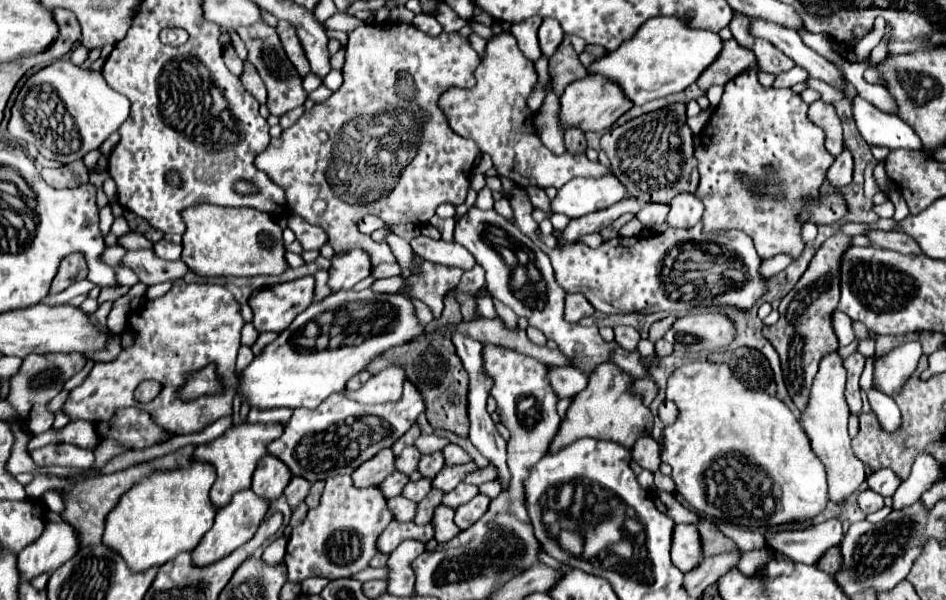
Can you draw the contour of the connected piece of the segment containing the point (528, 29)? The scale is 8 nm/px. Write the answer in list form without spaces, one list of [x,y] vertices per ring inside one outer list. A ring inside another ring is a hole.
[[[527,18],[523,22],[512,24],[509,32],[515,36],[519,50],[529,58],[537,60],[541,56],[539,44],[537,44],[537,30],[541,26],[541,18]]]

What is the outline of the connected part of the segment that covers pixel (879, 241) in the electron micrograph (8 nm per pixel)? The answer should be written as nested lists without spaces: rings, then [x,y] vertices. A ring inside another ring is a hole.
[[[869,232],[867,234],[875,246],[879,248],[887,248],[887,250],[895,250],[895,252],[903,252],[903,254],[921,254],[919,244],[903,232]]]

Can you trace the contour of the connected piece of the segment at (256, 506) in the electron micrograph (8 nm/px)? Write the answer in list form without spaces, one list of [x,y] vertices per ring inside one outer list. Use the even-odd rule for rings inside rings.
[[[251,488],[237,492],[227,506],[217,510],[213,528],[201,538],[199,546],[193,550],[193,562],[197,566],[207,566],[211,562],[217,562],[217,560],[229,556],[235,548],[243,546],[243,542],[249,542],[253,538],[253,534],[257,532],[261,520],[265,518],[267,510],[269,510],[269,502],[265,498],[259,498],[257,494],[253,494]]]

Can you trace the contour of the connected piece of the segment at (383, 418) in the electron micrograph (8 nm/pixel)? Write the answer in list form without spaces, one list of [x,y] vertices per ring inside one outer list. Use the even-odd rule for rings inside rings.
[[[405,382],[403,398],[395,404],[365,406],[349,400],[345,394],[331,394],[315,410],[295,410],[291,420],[285,424],[283,436],[269,444],[269,454],[287,462],[293,476],[303,476],[311,484],[317,480],[327,480],[327,476],[351,474],[361,462],[367,462],[379,450],[391,448],[395,440],[411,428],[413,420],[421,412],[423,398],[411,382]],[[353,418],[361,420],[363,426],[353,428]]]

